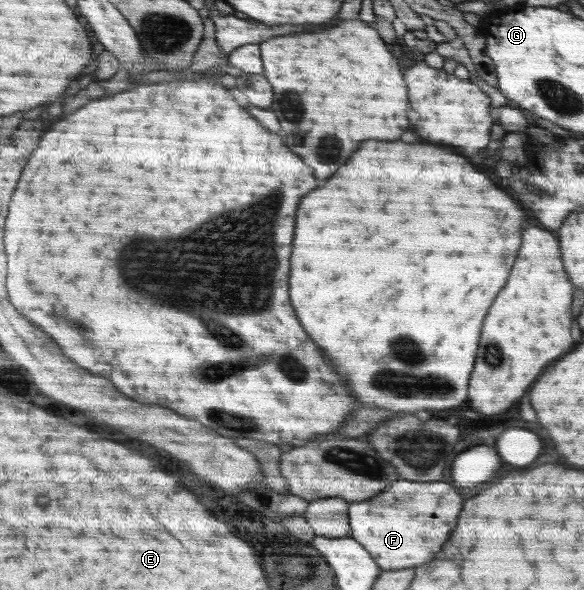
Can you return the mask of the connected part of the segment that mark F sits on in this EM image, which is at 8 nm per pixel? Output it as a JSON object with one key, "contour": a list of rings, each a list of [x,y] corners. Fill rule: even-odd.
{"contour":[[[435,482],[435,486],[449,486],[449,506],[443,504],[443,508],[439,512],[429,512],[429,514],[417,514],[417,512],[411,512],[411,510],[405,510],[401,508],[403,504],[401,502],[407,502],[409,498],[405,500],[399,500],[399,498],[393,498],[395,494],[387,492],[386,490],[380,492],[379,495],[374,496],[372,499],[364,500],[363,502],[351,502],[348,510],[348,517],[351,521],[352,537],[356,541],[360,541],[362,545],[376,559],[376,563],[385,571],[400,571],[403,568],[413,568],[413,566],[419,566],[419,564],[425,564],[425,562],[431,562],[435,558],[435,552],[441,550],[441,546],[447,542],[451,530],[457,526],[457,518],[459,518],[459,512],[461,512],[461,506],[463,506],[463,498],[459,496],[459,492],[451,486],[451,484],[445,484],[445,482]]]}

